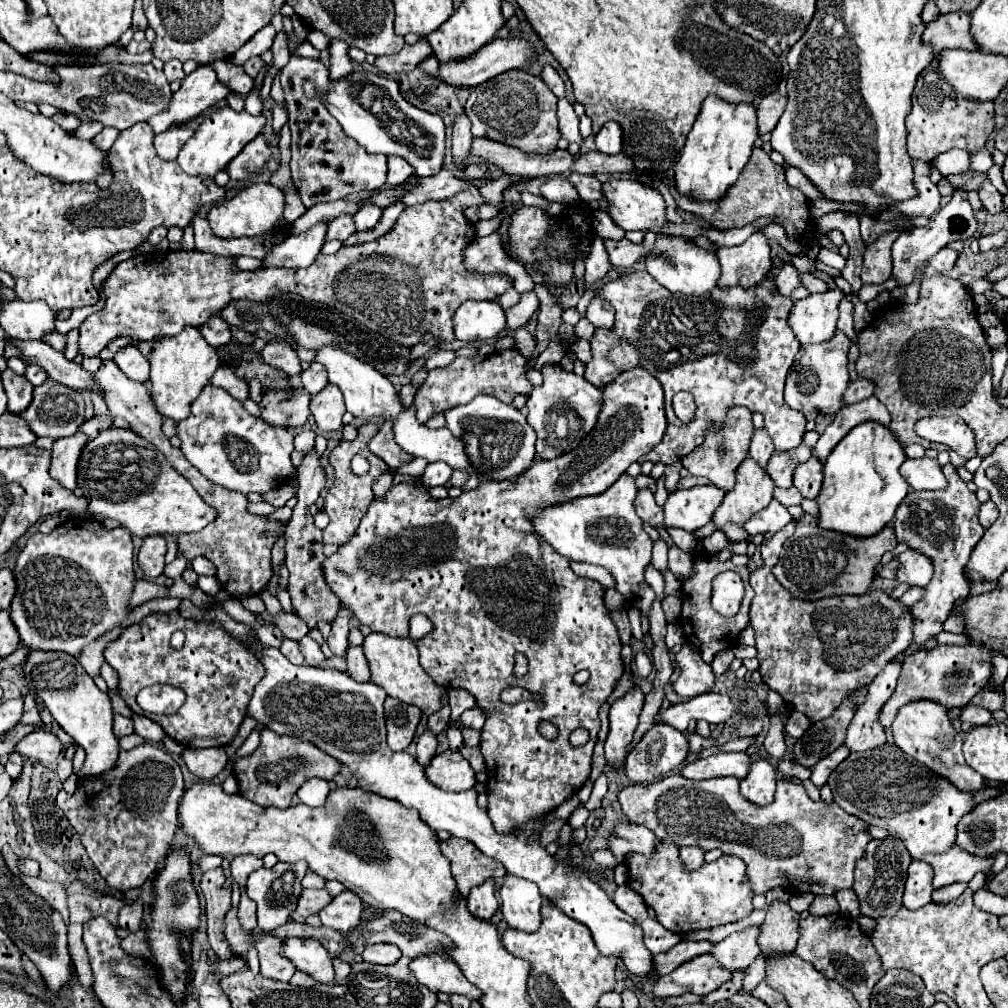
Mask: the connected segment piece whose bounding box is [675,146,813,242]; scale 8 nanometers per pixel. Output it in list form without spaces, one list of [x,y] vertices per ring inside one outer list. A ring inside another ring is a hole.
[[[757,146],[753,148],[753,154],[751,154],[747,166],[743,168],[739,180],[727,190],[727,194],[719,202],[693,202],[683,196],[675,196],[675,200],[681,210],[701,216],[717,230],[741,228],[759,218],[773,218],[777,224],[781,224],[785,228],[785,234],[791,242],[801,242],[805,232],[813,226],[809,200],[803,196],[803,192],[799,188],[793,188],[787,184],[785,166],[775,164],[769,158],[769,154]]]

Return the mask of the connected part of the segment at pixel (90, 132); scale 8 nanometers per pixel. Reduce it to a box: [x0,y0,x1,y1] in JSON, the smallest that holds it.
[73,122,103,140]

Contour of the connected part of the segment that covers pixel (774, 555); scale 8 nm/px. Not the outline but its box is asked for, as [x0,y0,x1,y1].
[749,522,913,722]

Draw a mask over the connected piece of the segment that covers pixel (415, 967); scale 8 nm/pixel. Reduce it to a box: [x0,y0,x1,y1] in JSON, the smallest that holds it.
[409,954,481,1000]

